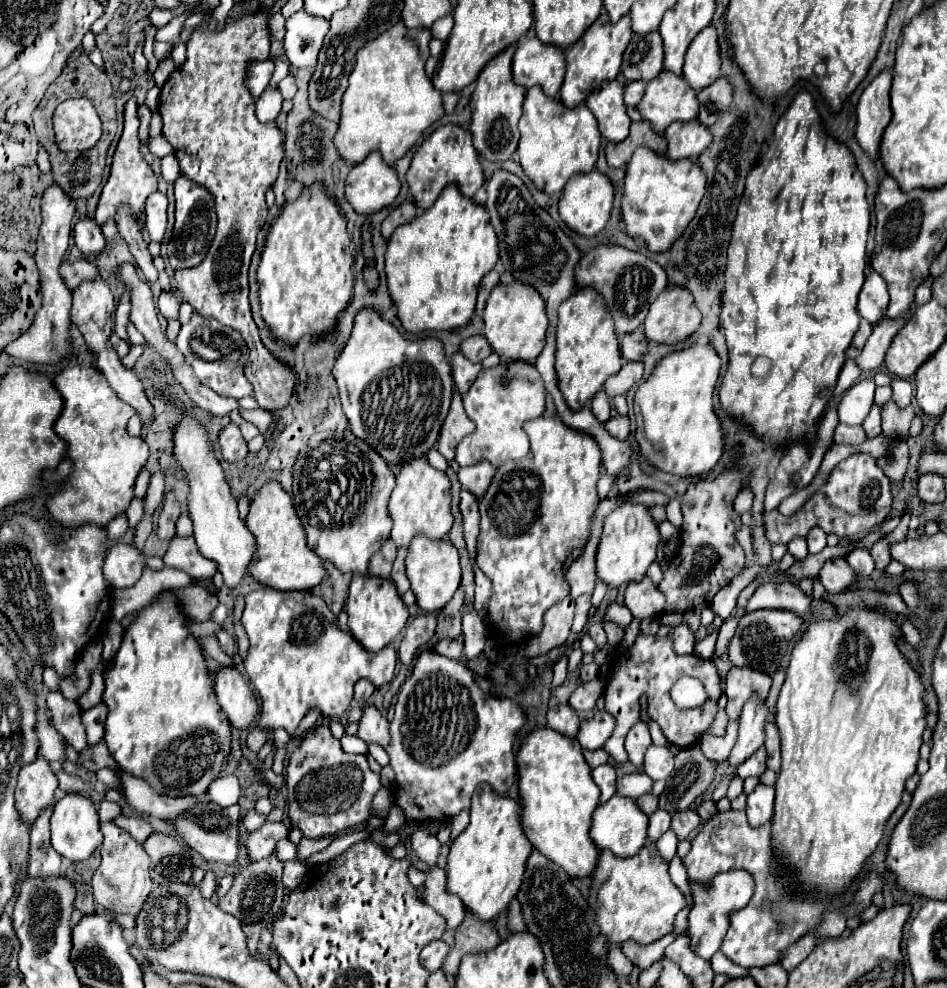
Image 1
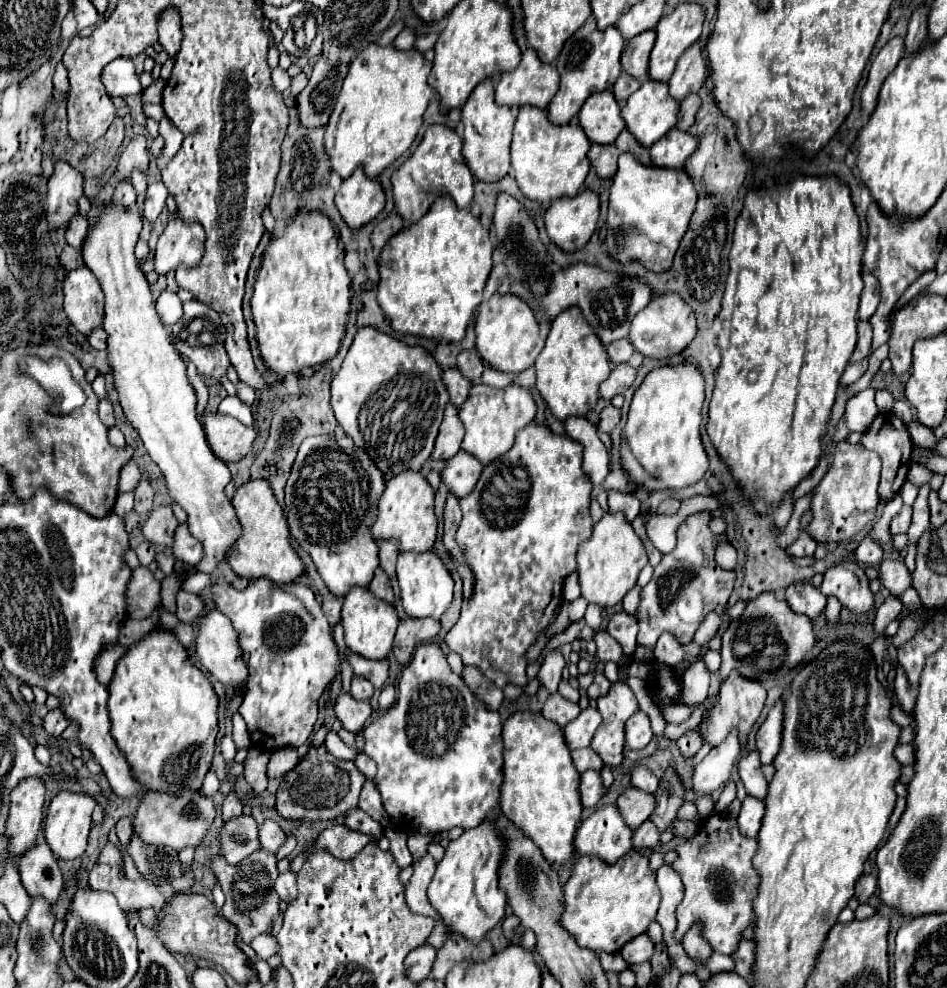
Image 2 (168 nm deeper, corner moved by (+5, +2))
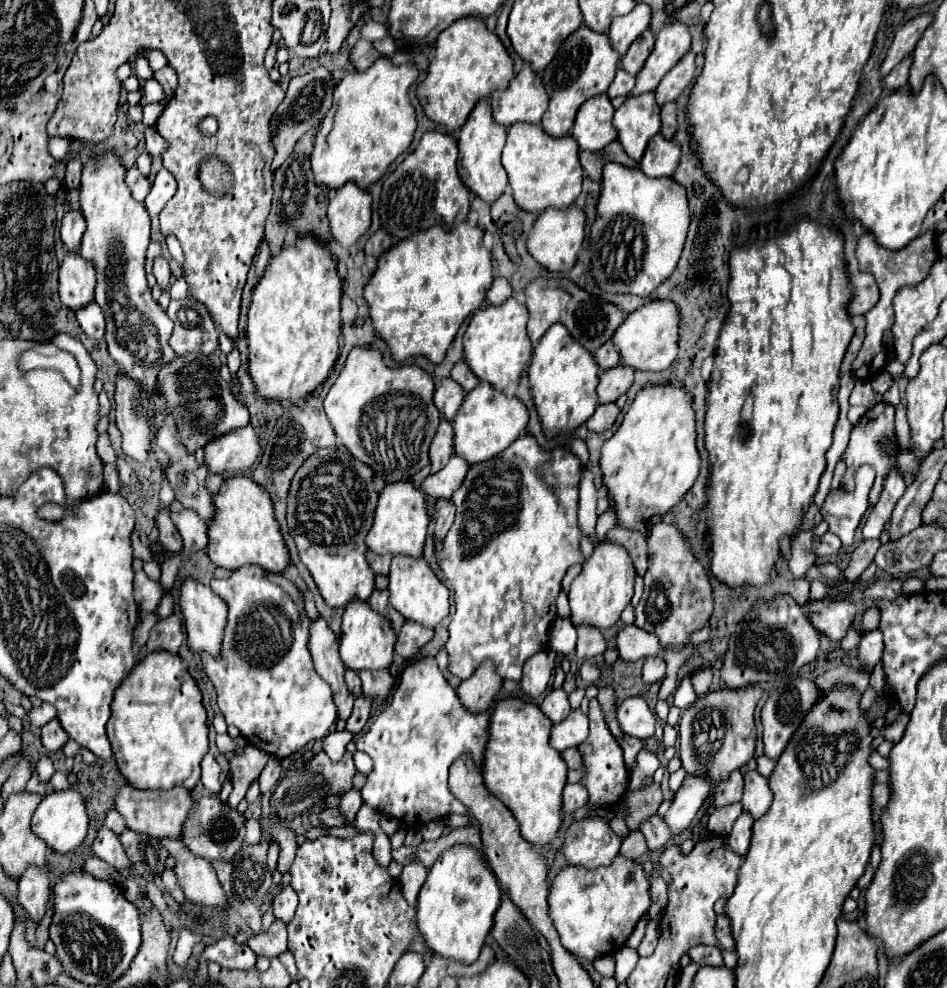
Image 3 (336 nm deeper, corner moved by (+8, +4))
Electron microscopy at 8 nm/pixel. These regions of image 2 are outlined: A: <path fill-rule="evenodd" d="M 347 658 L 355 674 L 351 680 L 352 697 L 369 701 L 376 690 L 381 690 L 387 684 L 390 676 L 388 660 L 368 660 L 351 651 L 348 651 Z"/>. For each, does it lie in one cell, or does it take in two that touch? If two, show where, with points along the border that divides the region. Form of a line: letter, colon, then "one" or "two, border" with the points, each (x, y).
A: two, border (355, 675), (362, 675), (375, 690)

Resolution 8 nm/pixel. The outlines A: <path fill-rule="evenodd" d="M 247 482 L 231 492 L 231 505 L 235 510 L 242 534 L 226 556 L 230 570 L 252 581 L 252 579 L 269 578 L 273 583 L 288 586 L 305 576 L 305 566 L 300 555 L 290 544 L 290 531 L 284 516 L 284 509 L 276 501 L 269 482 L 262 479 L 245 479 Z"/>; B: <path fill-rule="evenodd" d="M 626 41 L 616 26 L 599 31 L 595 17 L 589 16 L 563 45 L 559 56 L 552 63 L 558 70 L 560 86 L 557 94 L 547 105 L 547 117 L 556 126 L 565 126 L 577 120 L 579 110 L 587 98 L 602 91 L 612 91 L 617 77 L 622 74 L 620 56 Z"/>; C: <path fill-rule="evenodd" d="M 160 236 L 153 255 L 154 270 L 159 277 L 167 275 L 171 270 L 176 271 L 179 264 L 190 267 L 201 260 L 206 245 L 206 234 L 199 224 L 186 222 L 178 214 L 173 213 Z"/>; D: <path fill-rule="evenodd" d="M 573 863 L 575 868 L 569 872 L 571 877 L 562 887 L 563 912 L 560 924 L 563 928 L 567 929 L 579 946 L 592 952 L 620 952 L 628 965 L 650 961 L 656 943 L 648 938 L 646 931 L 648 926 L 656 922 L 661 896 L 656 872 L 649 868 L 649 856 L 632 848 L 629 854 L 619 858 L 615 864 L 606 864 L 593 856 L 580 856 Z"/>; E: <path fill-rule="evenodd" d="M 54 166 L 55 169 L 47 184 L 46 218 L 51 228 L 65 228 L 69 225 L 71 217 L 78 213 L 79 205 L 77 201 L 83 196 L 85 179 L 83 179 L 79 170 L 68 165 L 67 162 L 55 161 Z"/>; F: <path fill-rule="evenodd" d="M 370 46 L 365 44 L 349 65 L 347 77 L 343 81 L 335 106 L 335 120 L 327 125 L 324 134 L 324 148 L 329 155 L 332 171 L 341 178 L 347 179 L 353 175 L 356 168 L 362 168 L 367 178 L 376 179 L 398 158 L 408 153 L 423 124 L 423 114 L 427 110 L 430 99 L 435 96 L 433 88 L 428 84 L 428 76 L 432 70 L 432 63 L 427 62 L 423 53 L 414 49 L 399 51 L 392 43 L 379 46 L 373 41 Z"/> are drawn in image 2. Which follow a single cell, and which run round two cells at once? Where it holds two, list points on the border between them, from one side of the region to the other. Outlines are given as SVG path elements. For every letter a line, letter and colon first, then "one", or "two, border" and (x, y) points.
A: one
B: one
C: one
D: two, border (645, 933), (643, 932), (633, 937), (620, 951)
E: one
F: one

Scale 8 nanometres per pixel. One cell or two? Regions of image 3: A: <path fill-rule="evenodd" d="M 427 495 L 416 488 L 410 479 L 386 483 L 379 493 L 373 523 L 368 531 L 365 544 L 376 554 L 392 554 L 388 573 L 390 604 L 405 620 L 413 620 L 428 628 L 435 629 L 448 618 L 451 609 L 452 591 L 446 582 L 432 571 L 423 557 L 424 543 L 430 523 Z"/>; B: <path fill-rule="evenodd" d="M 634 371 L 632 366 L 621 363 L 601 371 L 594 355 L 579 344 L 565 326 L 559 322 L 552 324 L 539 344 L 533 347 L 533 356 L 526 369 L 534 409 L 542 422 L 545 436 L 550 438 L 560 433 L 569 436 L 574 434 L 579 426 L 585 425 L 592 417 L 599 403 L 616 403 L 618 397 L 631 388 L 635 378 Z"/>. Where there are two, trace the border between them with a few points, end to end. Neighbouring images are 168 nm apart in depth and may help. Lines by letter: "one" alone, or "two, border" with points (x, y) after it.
A: two, border (393, 555), (404, 553), (414, 557), (422, 557)
B: two, border (601, 371), (598, 375), (599, 380), (596, 387), (599, 402)

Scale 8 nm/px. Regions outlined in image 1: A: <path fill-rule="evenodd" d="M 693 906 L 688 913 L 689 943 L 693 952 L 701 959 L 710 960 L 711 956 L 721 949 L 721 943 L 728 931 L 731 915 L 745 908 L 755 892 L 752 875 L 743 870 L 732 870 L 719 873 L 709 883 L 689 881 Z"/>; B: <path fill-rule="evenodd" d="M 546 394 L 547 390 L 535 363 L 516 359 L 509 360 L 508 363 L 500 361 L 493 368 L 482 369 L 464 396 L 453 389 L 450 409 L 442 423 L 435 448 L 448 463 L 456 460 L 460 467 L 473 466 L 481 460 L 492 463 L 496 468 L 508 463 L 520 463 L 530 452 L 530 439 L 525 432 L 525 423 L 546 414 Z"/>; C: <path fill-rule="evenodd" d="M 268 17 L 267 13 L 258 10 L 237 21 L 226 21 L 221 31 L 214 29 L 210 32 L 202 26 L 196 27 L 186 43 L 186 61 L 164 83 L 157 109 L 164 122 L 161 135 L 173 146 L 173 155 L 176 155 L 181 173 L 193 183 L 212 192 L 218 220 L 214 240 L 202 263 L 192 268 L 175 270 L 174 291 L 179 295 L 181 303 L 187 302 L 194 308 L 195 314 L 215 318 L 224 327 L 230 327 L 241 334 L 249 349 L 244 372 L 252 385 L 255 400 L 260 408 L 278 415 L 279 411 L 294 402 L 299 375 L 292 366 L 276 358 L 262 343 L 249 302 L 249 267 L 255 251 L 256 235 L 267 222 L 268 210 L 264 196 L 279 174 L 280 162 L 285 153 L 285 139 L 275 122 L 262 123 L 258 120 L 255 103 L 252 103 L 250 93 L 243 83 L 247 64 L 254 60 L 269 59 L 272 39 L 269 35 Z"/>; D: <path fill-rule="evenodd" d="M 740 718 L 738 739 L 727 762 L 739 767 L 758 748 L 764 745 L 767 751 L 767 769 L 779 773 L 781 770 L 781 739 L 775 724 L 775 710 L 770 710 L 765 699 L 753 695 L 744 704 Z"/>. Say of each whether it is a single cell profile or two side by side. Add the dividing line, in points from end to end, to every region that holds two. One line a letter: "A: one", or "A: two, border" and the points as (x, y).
A: one
B: two, border (464, 396), (463, 406), (465, 415), (474, 424), (474, 428), (457, 444), (455, 459)
C: one
D: two, border (773, 720), (770, 720), (764, 726), (764, 744)

